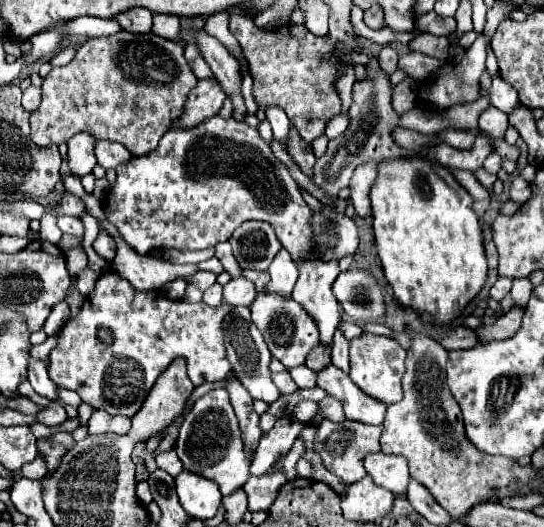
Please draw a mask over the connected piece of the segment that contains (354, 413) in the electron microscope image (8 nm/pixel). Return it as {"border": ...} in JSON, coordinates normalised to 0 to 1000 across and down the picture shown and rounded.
{"border":[[[601,694],[583,710],[583,732],[590,732],[605,751],[631,763],[638,797],[656,797],[667,805],[704,805],[711,770],[682,751],[671,751],[645,717],[616,694]]]}

